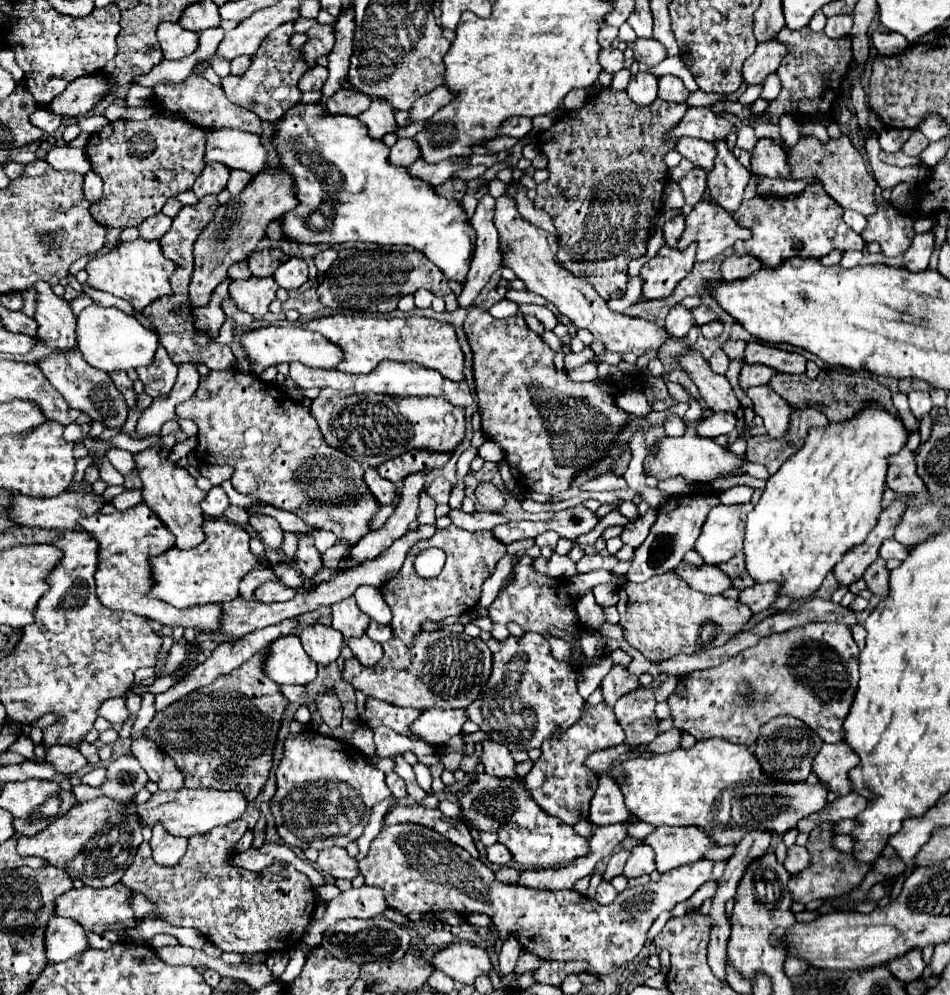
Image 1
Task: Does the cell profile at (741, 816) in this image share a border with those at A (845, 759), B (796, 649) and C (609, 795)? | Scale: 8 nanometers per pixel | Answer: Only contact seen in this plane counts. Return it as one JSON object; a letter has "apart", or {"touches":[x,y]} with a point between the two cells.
{"A":{"touches":[825,785]},"B":{"touches":[725,740]},"C":{"touches":[623,797]}}

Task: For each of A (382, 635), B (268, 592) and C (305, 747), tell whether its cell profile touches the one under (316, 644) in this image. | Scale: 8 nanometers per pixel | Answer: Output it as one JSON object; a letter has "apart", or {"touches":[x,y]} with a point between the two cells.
{"A":"apart","B":"apart","C":"apart"}

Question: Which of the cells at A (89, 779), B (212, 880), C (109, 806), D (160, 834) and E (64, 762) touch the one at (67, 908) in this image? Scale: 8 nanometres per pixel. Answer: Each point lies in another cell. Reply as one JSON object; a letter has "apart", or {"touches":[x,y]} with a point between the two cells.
{"A":"apart","B":{"touches":[127,886]},"C":{"touches":[102,887]},"D":"apart","E":"apart"}

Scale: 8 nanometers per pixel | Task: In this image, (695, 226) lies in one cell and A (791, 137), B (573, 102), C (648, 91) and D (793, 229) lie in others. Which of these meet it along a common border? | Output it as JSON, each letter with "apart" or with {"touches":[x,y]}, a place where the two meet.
{"A":"apart","B":"apart","C":"apart","D":{"touches":[741,225]}}

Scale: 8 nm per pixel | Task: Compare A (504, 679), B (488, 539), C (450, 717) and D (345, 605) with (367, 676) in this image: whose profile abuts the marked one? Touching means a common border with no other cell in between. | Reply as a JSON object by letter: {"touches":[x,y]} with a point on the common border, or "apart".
{"A":{"touches":[484,684]},"B":{"touches":[404,642]},"C":{"touches":[443,708]},"D":"apart"}

